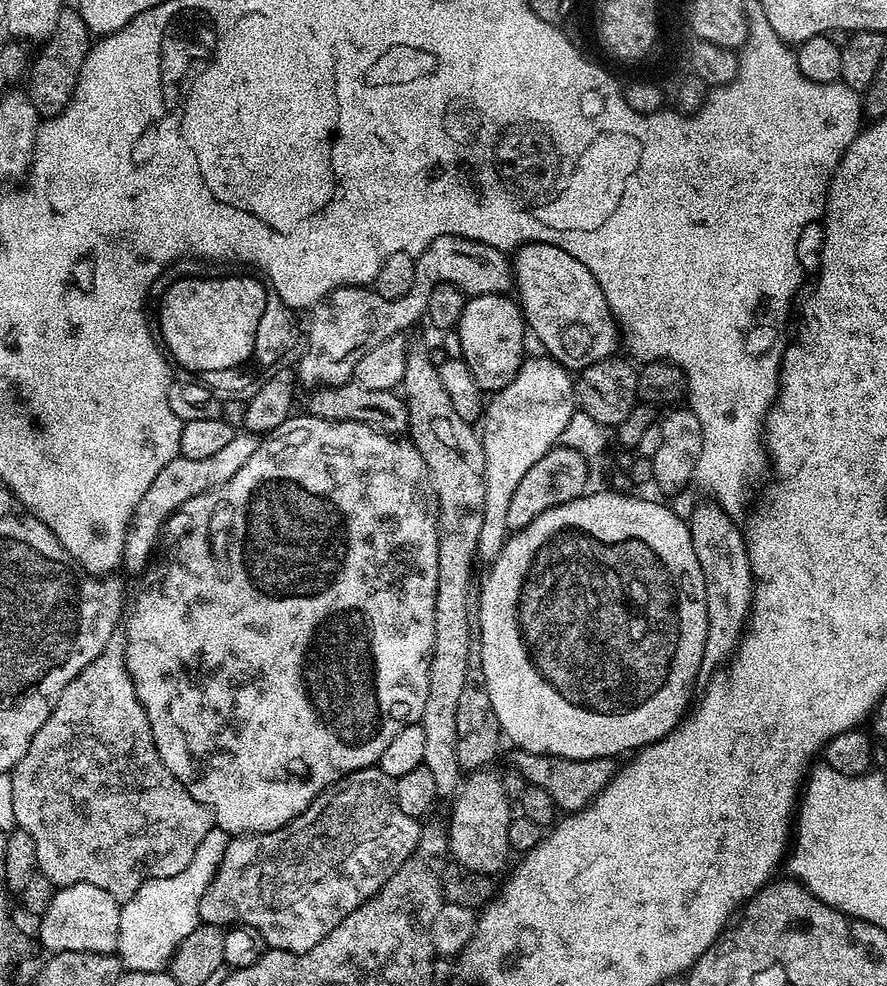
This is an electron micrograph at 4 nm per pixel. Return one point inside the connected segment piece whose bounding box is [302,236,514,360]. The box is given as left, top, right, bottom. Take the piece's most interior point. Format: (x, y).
(359, 317)

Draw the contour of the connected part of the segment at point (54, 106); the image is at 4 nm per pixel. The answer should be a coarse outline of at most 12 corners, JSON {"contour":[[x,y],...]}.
{"contour":[[64,10],[26,73],[37,112],[68,105],[89,47],[79,11]]}

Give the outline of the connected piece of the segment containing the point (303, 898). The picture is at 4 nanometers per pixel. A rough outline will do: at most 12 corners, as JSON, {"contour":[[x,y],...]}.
{"contour":[[359,768],[273,832],[232,836],[206,924],[305,952],[418,846]]}

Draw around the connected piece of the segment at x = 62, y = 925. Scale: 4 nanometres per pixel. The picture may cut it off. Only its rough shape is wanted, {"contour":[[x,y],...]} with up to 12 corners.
{"contour":[[89,884],[56,888],[39,917],[57,952],[120,947],[121,901]]}

